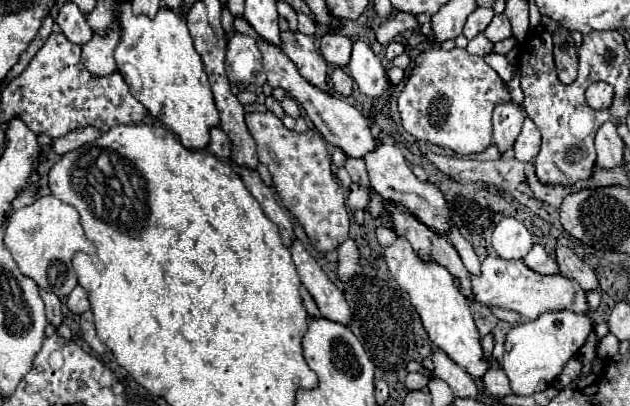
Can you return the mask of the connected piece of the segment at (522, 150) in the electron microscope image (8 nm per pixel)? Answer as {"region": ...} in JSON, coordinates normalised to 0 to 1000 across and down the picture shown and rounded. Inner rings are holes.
{"region":[[[833,286],[830,320],[827,320],[827,330],[824,330],[824,340],[817,345],[817,360],[814,360],[817,389],[827,394],[827,399],[843,399],[852,384],[856,365],[859,365],[859,325],[849,310],[849,300],[840,286]]]}

